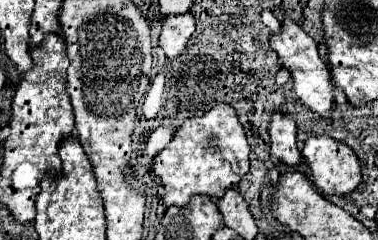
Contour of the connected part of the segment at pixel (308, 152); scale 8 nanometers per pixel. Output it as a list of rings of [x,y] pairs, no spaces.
[[[307,137],[301,155],[311,167],[315,185],[327,195],[345,195],[361,183],[361,167],[353,149],[337,139]]]

